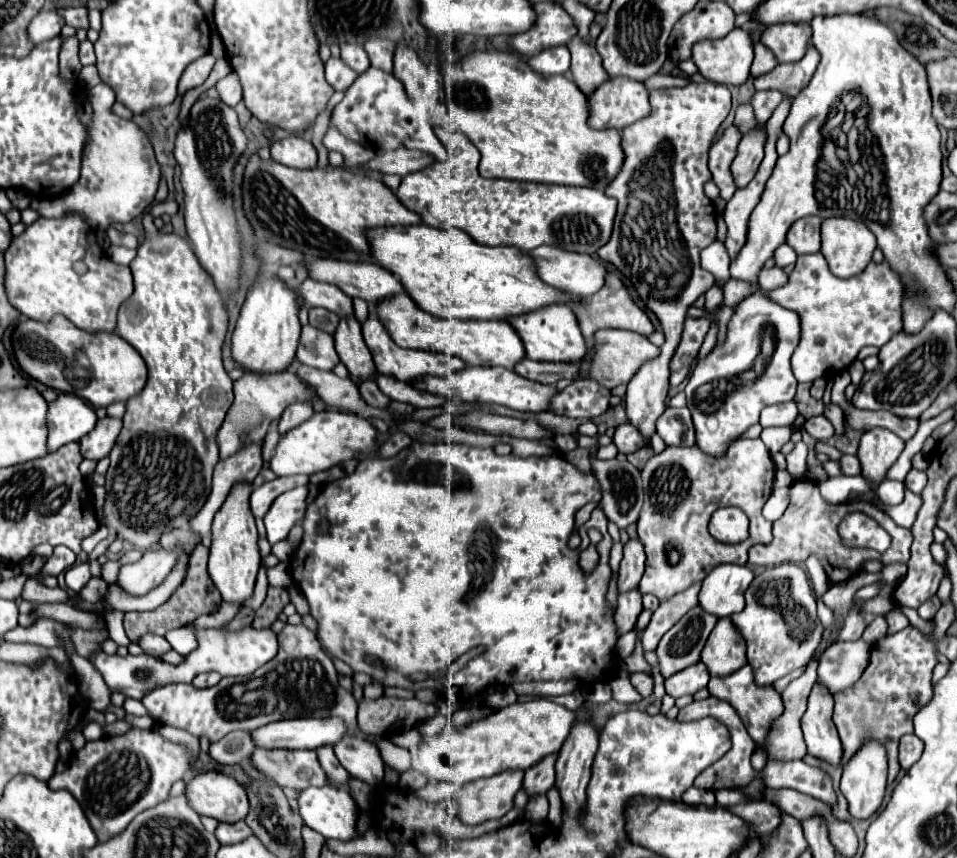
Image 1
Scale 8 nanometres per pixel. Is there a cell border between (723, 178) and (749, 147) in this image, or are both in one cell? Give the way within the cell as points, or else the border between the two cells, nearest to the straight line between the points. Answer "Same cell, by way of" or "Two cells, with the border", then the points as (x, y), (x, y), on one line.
Two cells, with the border (737, 189), (736, 183), (733, 179), (731, 165), (732, 162), (736, 159), (737, 149), (743, 137)

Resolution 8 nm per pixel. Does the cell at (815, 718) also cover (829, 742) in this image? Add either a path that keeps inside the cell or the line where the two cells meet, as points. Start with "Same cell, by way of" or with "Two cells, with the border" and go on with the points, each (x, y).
Same cell, by way of (827, 736)

